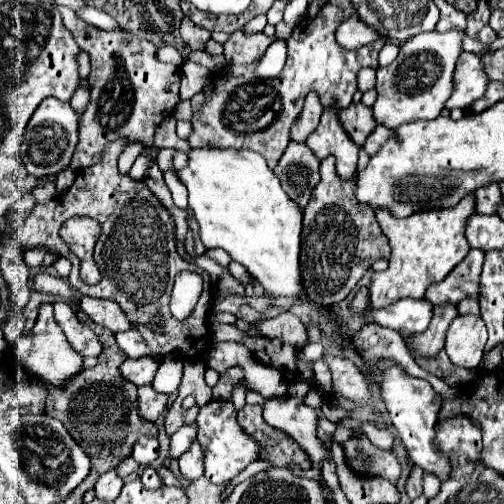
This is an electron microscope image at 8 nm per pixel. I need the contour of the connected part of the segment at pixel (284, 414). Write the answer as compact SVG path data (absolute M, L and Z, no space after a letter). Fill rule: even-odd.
M296 379L290 383L288 399L270 397L264 401L262 417L270 427L292 437L316 465L322 465L322 459L330 455L330 451L316 437L316 417L320 411L310 409L302 403L302 397L308 393L308 389L310 385L306 381Z

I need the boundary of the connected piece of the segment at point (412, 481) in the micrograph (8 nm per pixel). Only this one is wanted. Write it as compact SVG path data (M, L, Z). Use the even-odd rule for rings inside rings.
M420 467L412 469L408 483L406 483L406 493L410 499L416 499L418 495L422 495L422 469Z

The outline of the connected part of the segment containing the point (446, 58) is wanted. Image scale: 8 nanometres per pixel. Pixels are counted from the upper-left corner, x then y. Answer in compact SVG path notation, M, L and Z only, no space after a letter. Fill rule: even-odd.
M464 31L446 33L420 33L400 45L398 59L376 71L376 103L372 105L374 121L388 129L396 129L400 123L418 119L436 119L444 109L444 103L452 95L452 73L462 53L460 41Z

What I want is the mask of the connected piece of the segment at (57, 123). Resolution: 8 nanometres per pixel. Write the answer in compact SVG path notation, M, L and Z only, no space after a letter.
M54 97L44 99L32 119L28 121L28 129L24 133L24 141L20 145L20 155L26 171L34 177L44 177L50 173L58 173L68 167L72 153L78 141L78 117L70 103L62 103Z

